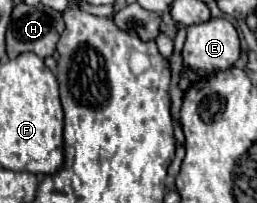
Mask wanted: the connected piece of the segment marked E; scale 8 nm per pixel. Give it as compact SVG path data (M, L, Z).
M210 18L208 22L188 28L182 56L188 68L202 68L212 74L232 68L240 52L240 38L234 24L226 18Z

